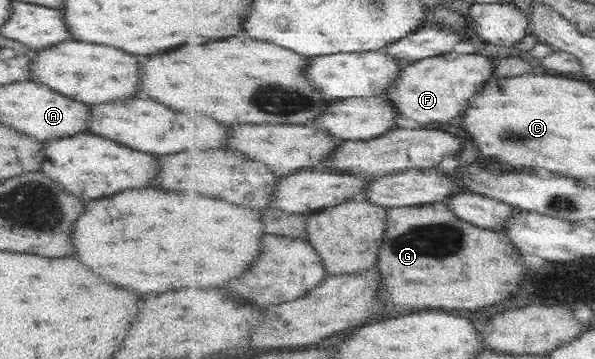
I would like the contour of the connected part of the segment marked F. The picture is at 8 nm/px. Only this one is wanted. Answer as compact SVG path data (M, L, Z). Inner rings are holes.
M449 52L443 56L435 56L426 60L405 63L400 77L391 84L389 100L391 107L399 116L411 118L421 126L441 126L453 117L461 117L469 101L482 90L485 83L492 79L496 68L495 61L483 54L461 54Z

